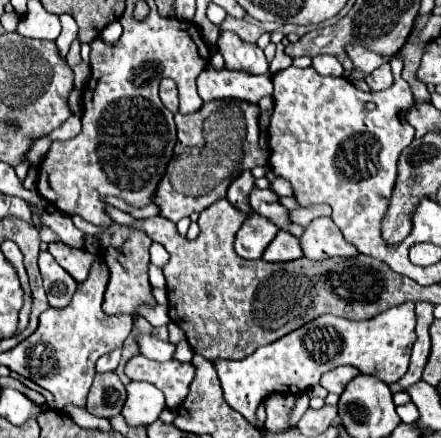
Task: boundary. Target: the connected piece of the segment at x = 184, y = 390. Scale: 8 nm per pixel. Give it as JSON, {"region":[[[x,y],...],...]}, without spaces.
{"region":[[[142,354],[130,358],[124,372],[130,380],[144,380],[162,390],[166,396],[166,406],[170,410],[176,410],[186,400],[190,382],[194,380],[192,364],[182,364],[178,360],[154,362]]]}

